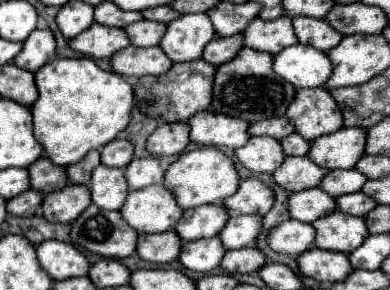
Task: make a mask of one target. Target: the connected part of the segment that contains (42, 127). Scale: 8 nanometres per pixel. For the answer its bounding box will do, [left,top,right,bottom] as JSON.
[32,58,134,166]

